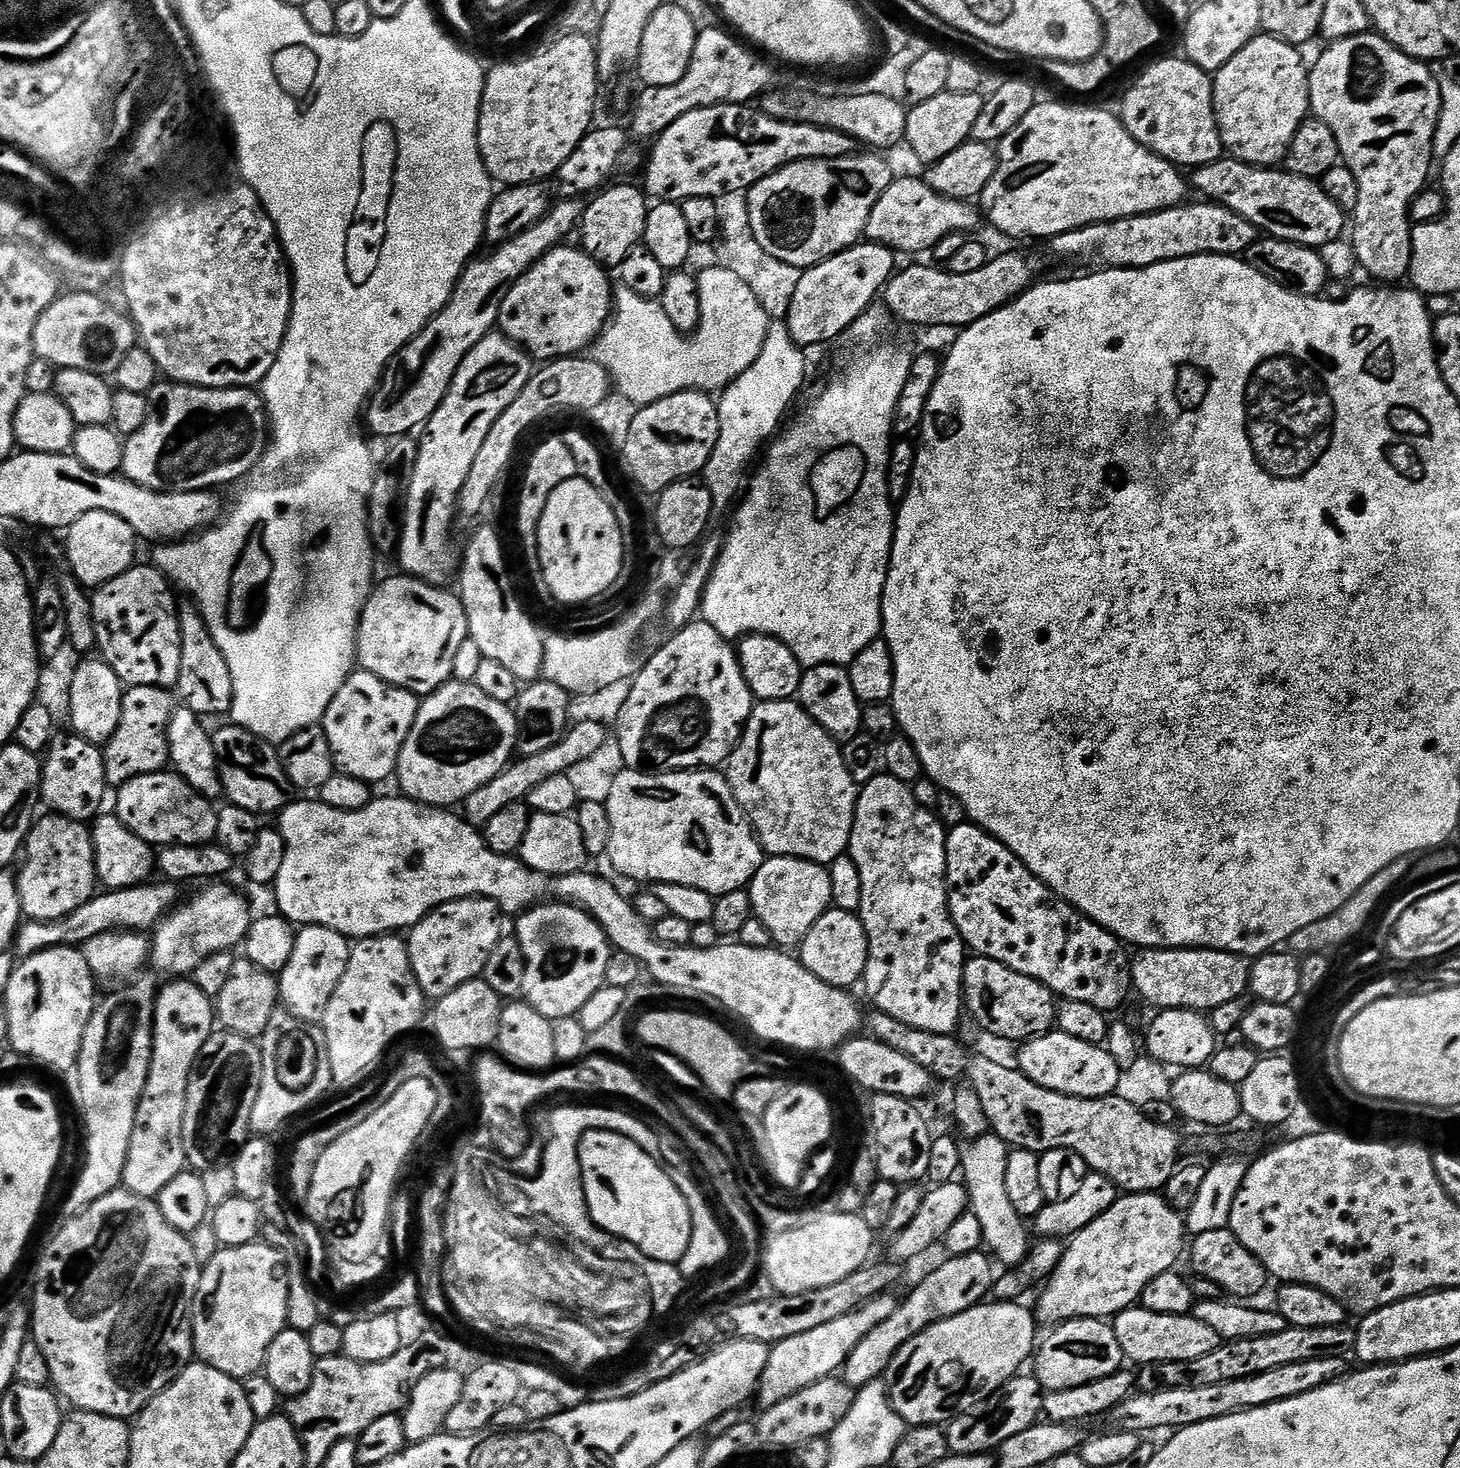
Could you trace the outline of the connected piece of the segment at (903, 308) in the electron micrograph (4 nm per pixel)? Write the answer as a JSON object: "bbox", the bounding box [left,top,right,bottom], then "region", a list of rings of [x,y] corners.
{"bbox":[882,252,1034,330],"region":[[[1020,252],[993,255],[988,264],[982,266],[982,270],[974,270],[974,274],[954,274],[943,267],[928,264],[901,267],[882,293],[882,304],[899,323],[901,320],[904,324],[917,324],[920,328],[963,330],[990,313],[1005,308],[1034,284],[1032,264]]]}

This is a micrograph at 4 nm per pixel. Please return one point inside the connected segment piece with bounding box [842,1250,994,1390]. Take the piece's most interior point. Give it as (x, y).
(960, 1282)

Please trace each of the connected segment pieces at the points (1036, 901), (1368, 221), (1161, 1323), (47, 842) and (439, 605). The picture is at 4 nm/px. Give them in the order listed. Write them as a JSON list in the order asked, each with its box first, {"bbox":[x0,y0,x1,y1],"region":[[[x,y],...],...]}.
[{"bbox":[944,822,1133,1014],"region":[[[965,822],[951,829],[944,845],[948,867],[948,912],[965,945],[975,955],[994,958],[994,962],[1002,962],[1002,966],[1010,966],[1010,970],[1018,970],[1018,974],[1026,974],[1042,982],[1057,997],[1090,1002],[1090,1006],[1098,1006],[1098,1010],[1105,1014],[1112,1014],[1127,998],[1133,987],[1130,956],[1124,953],[1125,945],[1116,935],[1095,924],[1088,916],[1081,916],[1071,904],[1033,876],[1031,870],[1005,844],[976,824]]]},{"bbox":[1308,30,1440,282],"region":[[[1372,30],[1350,38],[1333,40],[1327,47],[1328,49],[1317,58],[1316,65],[1314,63],[1311,65],[1308,73],[1308,107],[1315,119],[1326,122],[1326,126],[1330,126],[1330,130],[1334,133],[1334,138],[1338,142],[1343,167],[1348,168],[1350,174],[1354,174],[1354,178],[1358,182],[1358,206],[1350,214],[1350,243],[1356,255],[1357,265],[1363,270],[1365,268],[1376,279],[1373,281],[1400,282],[1403,281],[1400,279],[1403,276],[1405,279],[1412,270],[1412,230],[1414,224],[1409,219],[1409,208],[1412,200],[1425,190],[1428,184],[1426,183],[1428,171],[1431,170],[1432,162],[1434,162],[1432,143],[1434,142],[1435,126],[1439,120],[1440,110],[1438,76],[1437,73],[1434,74],[1428,69],[1431,67],[1425,61],[1415,60],[1412,56],[1407,56],[1402,50],[1395,48],[1386,37]]]},{"bbox":[1111,1306,1222,1366],"region":[[[1133,1306],[1118,1313],[1111,1321],[1111,1326],[1118,1338],[1118,1346],[1122,1346],[1125,1361],[1133,1360],[1136,1366],[1158,1362],[1190,1362],[1190,1358],[1214,1354],[1222,1342],[1220,1336],[1214,1334],[1214,1329],[1198,1322],[1194,1314],[1154,1314],[1143,1306]]]},{"bbox":[15,814,98,922],"region":[[[55,814],[41,815],[28,831],[19,868],[15,878],[20,911],[28,920],[50,922],[66,918],[66,914],[78,910],[78,906],[98,892],[92,834],[89,825],[79,820]]]},{"bbox":[356,575,469,698],"region":[[[395,575],[373,587],[360,612],[360,624],[356,628],[356,664],[363,671],[382,678],[382,682],[423,698],[452,679],[458,646],[469,639],[467,614],[461,597],[455,591],[447,592],[447,587],[428,584],[415,576]]]}]

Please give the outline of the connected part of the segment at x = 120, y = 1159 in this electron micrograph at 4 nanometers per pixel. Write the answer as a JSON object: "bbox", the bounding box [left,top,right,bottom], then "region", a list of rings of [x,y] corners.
{"bbox":[64,974,158,1218],"region":[[[140,974],[133,984],[112,992],[101,999],[92,1012],[90,1022],[86,1026],[86,1034],[82,1038],[80,1056],[76,1060],[74,1077],[76,1076],[76,1104],[80,1107],[80,1120],[84,1123],[84,1169],[64,1204],[64,1216],[71,1218],[79,1212],[85,1212],[90,1205],[98,1202],[106,1194],[117,1191],[124,1178],[124,1167],[130,1146],[130,1134],[134,1130],[134,1114],[138,1110],[138,1102],[146,1088],[146,1078],[150,1072],[152,1057],[152,1015],[156,1005],[158,983],[152,976]]]}

